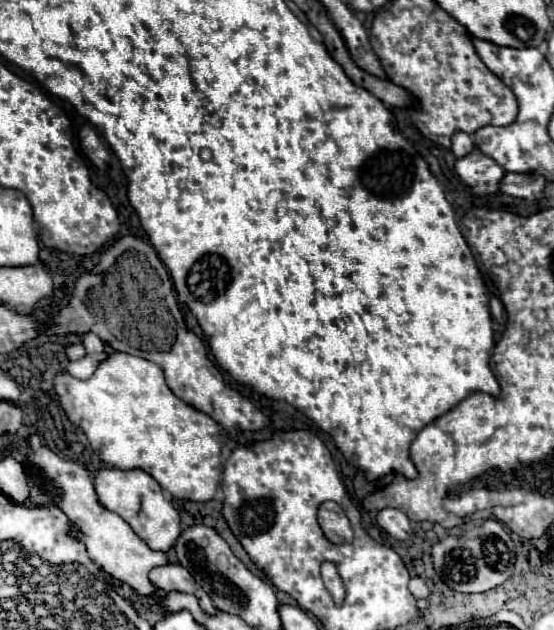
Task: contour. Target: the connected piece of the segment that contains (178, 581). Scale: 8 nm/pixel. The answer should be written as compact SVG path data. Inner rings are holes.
M168 562L164 566L152 568L150 570L150 582L156 588L160 588L162 592L178 590L178 592L194 594L206 614L216 614L218 612L218 608L212 604L210 596L206 596L206 592L202 592L202 586L190 576L190 572L186 572L186 568L182 568L182 564Z

